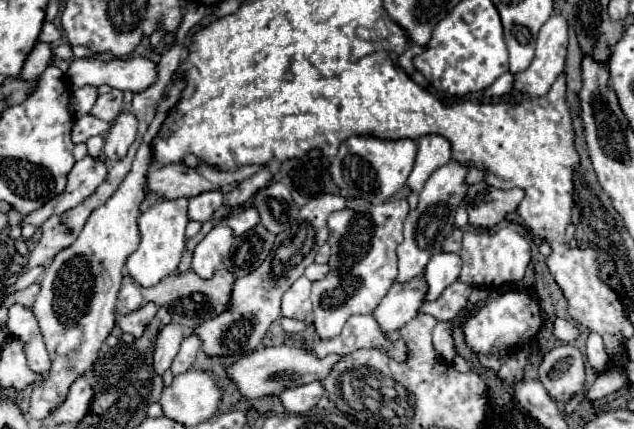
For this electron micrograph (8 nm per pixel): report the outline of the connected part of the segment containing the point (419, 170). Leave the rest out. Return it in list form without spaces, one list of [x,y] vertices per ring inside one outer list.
[[[430,134],[418,138],[418,154],[412,174],[408,176],[408,186],[412,192],[420,192],[426,180],[434,170],[444,166],[452,160],[452,148],[450,142],[440,134]]]

